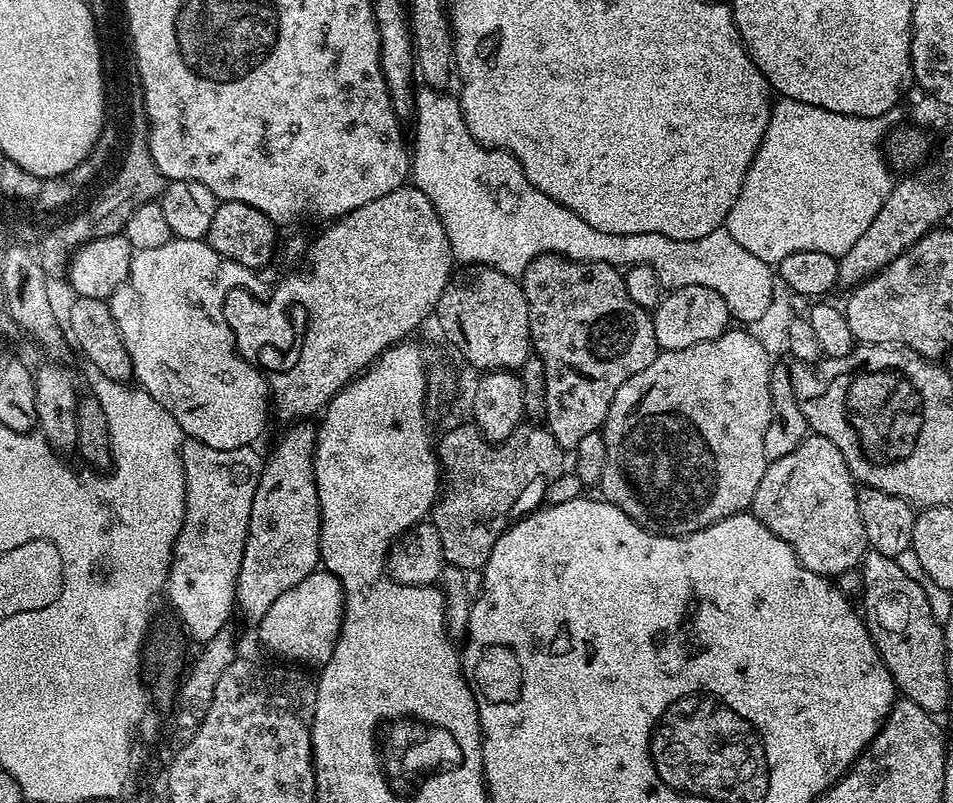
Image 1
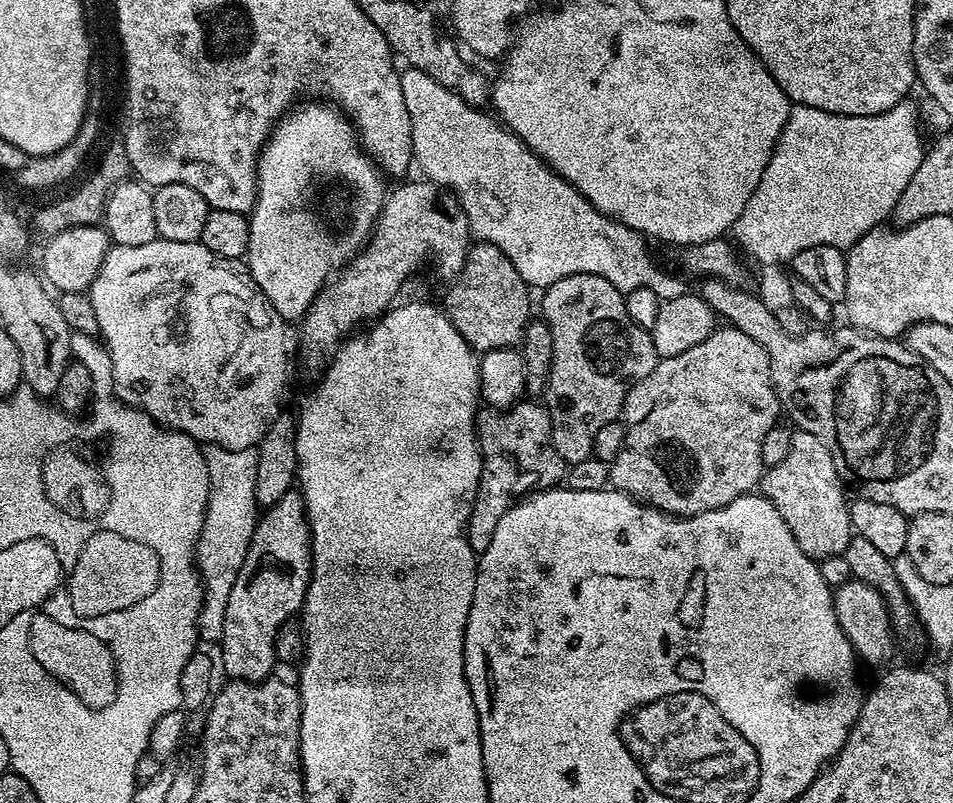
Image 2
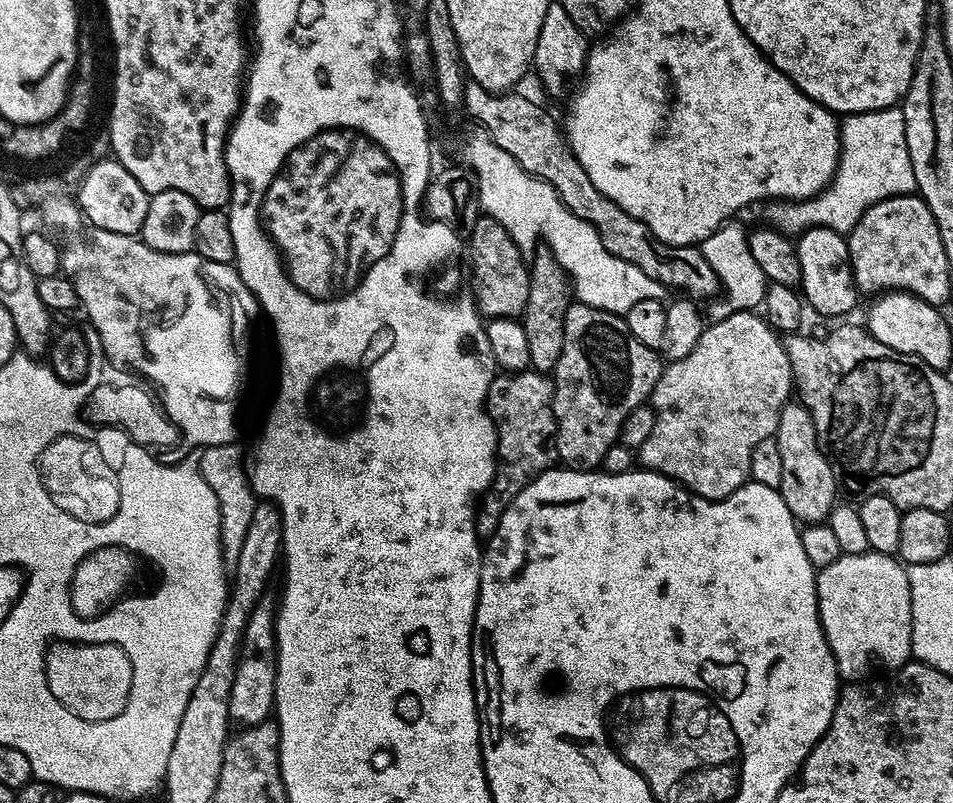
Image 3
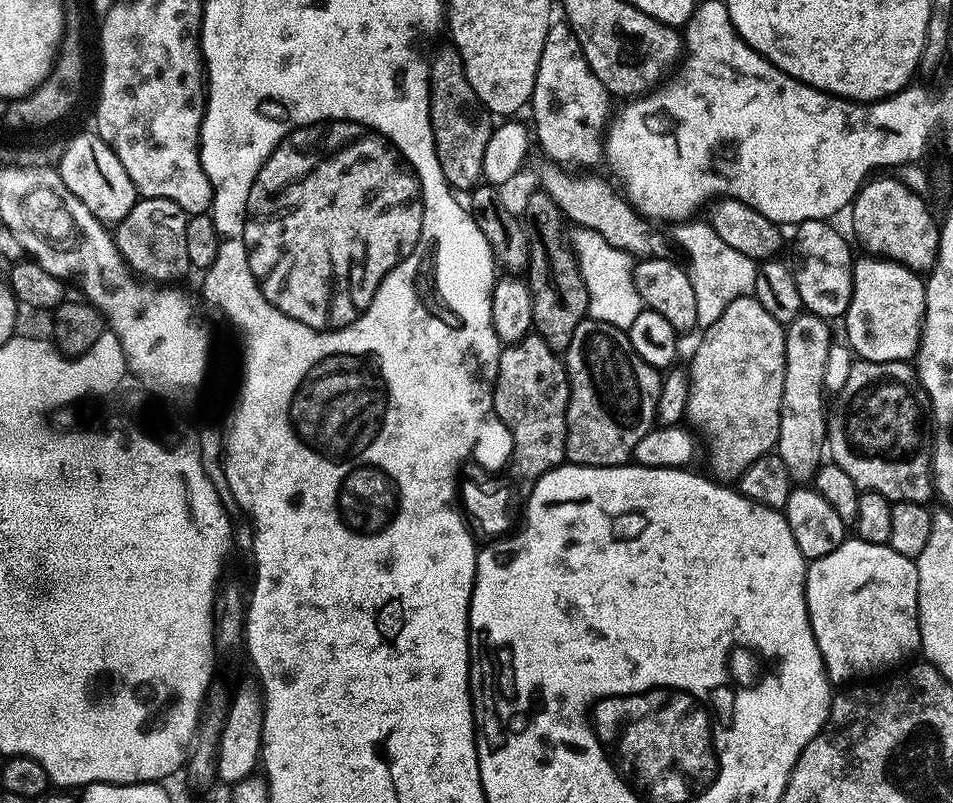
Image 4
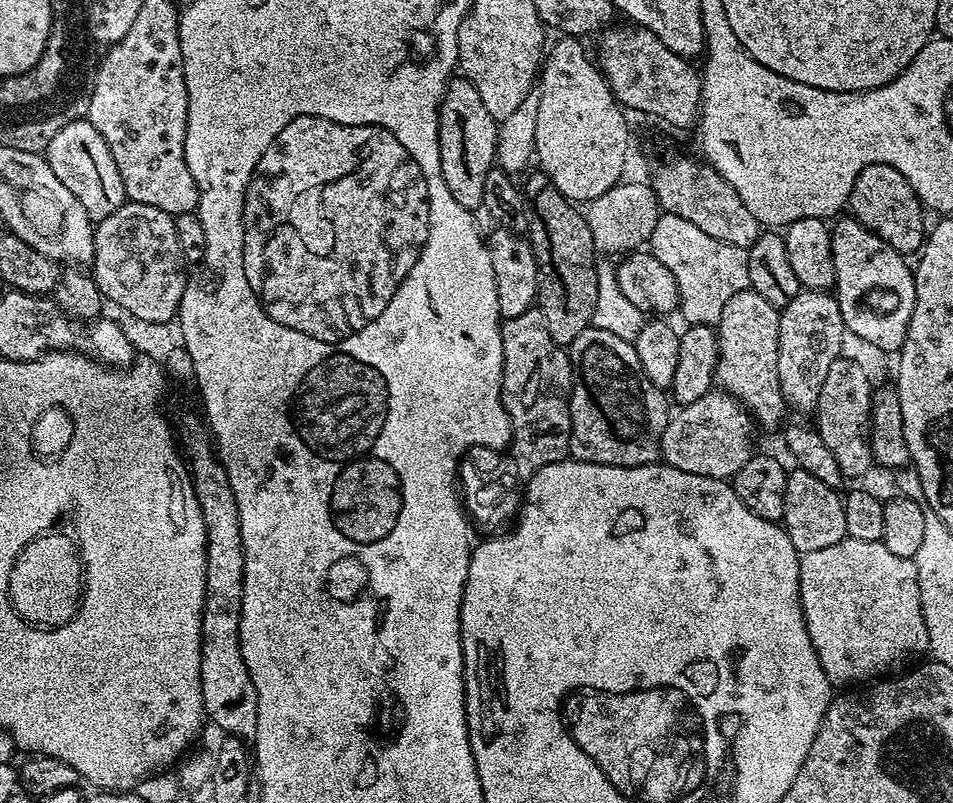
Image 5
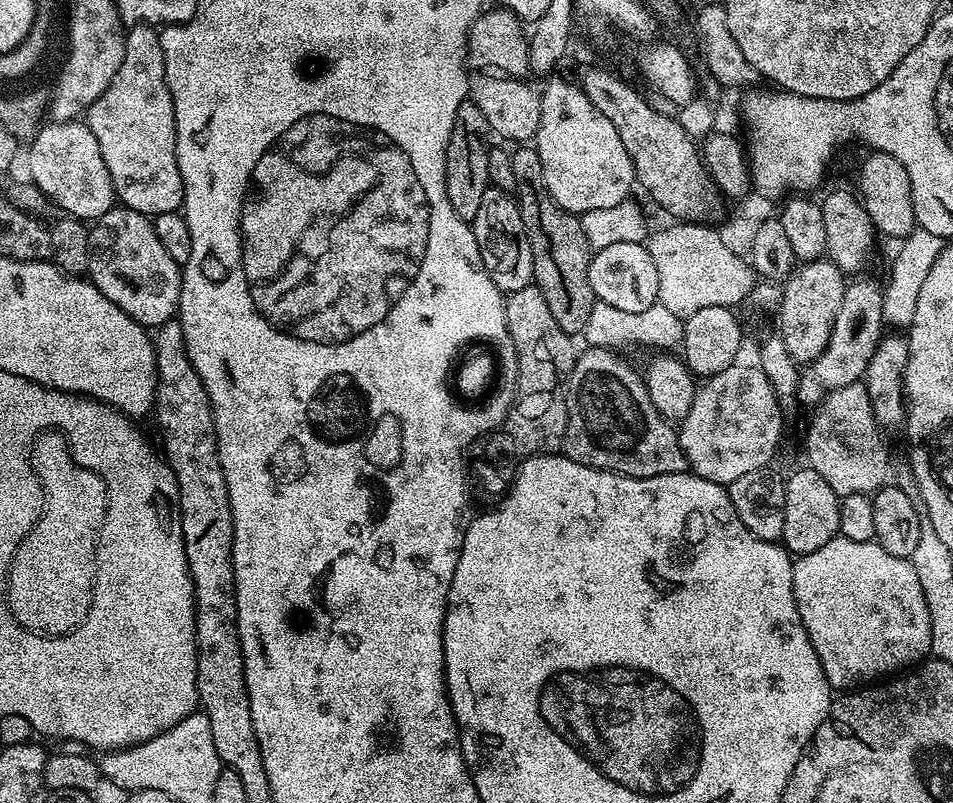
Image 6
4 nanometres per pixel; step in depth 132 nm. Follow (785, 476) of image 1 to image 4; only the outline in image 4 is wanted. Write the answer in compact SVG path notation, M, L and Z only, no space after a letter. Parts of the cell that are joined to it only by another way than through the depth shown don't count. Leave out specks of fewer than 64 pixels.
M801 314L794 318L792 324L787 325L784 333L784 345L786 346L786 370L784 371L784 385L782 386L782 402L780 403L780 429L776 439L775 451L786 462L786 470L790 478L797 485L804 486L809 482L815 481L816 471L822 463L822 453L826 448L828 439L828 414L826 411L826 400L824 404L823 374L826 372L827 354L830 346L834 343L834 336L830 329L829 321L822 316L811 314Z

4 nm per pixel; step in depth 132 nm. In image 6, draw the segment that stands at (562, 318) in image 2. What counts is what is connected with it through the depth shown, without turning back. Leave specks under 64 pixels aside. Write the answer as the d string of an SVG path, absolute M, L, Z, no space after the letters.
M591 346L577 355L574 370L566 380L568 425L563 455L582 466L634 478L689 471L673 421L660 414L651 402L643 375L615 355L611 348Z

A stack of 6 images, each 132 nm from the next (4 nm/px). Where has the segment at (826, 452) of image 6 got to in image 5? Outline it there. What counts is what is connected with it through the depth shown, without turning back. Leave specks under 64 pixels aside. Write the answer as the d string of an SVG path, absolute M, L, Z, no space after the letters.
M846 356L836 357L825 381L822 382L822 394L818 394L814 409L814 427L822 442L826 442L830 454L838 458L840 473L845 478L864 476L868 467L873 467L872 448L868 445L873 395L874 384L871 384L867 372L856 361Z

